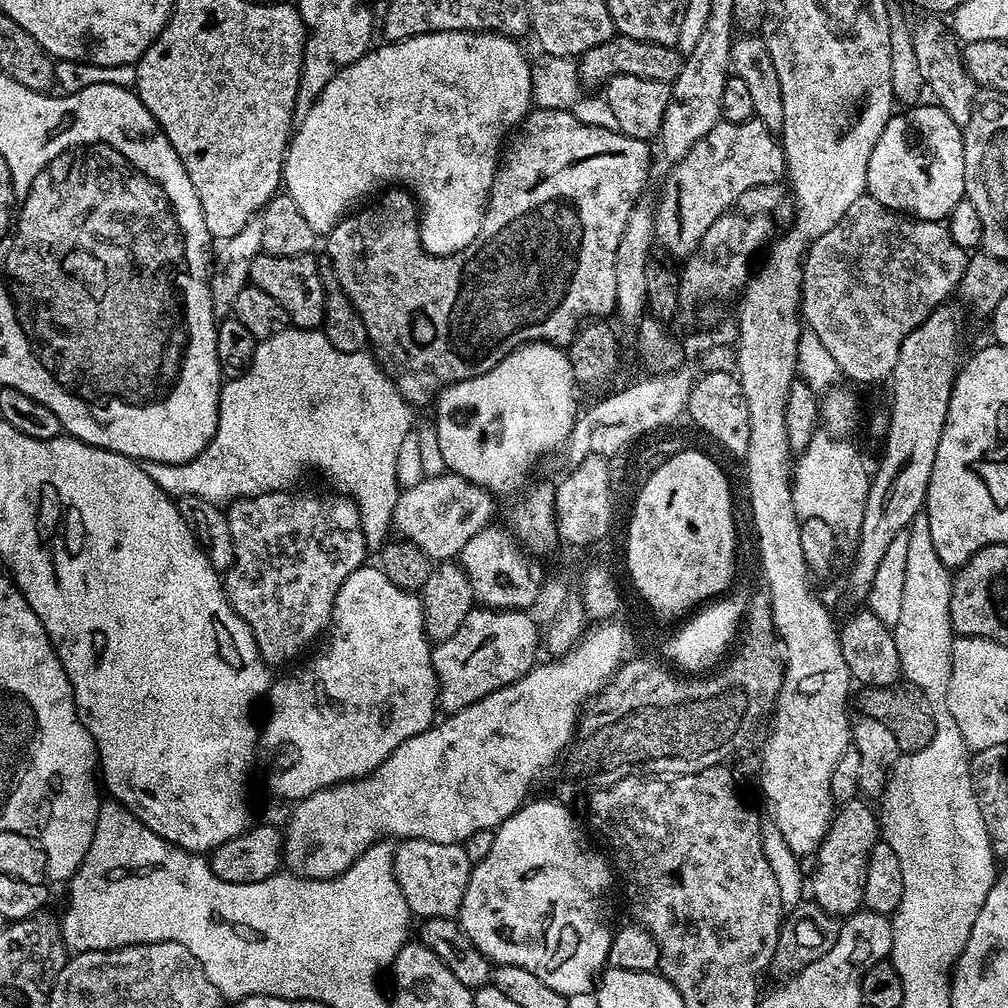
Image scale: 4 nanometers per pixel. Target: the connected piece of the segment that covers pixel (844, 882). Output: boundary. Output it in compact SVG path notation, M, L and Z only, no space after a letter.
M853 798L833 811L824 839L814 853L816 873L810 876L810 892L812 888L815 907L833 918L847 918L861 911L864 902L864 873L878 840L878 816L863 802Z

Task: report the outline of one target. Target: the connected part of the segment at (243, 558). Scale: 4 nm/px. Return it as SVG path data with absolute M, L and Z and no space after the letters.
M285 490L282 492L267 492L261 496L250 496L243 500L234 500L226 508L228 525L230 526L230 538L234 538L236 557L234 558L232 567L228 569L222 580L224 594L230 602L233 613L239 616L242 623L248 627L248 631L251 632L256 643L257 653L264 659L265 665L268 666L272 666L272 664L284 664L287 660L294 659L316 635L319 637L327 629L332 618L334 598L338 594L342 582L346 582L346 578L350 578L350 574L354 574L359 568L365 567L366 560L364 560L364 555L369 555L370 552L368 540L364 537L363 528L360 527L360 511L351 498L343 494L315 496L312 492L296 491Z

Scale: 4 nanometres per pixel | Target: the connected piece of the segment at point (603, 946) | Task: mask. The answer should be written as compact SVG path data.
M536 798L533 804L532 801L525 803L524 807L515 812L513 816L502 821L499 828L495 829L490 852L486 854L486 858L475 861L472 873L468 875L468 885L460 902L458 923L465 934L471 938L472 945L483 956L487 956L489 961L495 962L497 965L513 964L514 966L522 966L522 970L530 970L530 974L542 978L542 982L546 982L546 986L551 986L566 997L575 998L575 996L582 995L583 992L589 991L588 993L591 993L593 991L602 969L608 964L608 951L612 945L614 932L613 929L610 930L604 925L604 920L600 917L599 910L596 909L596 892L603 890L604 879L607 878L608 872L610 876L609 865L607 863L604 863L605 865L599 864L596 861L596 856L592 853L587 838L580 836L580 828L576 825L576 820L572 817L572 812L568 808L571 807L567 803L557 799Z

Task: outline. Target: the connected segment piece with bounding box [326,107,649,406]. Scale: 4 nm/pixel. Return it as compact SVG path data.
M537 107L520 121L499 157L496 177L488 194L488 207L480 217L478 234L470 242L470 246L457 248L448 256L433 256L429 249L422 246L420 240L422 224L418 219L417 201L411 191L400 186L388 190L393 192L386 193L369 208L364 208L361 212L353 211L331 225L326 236L326 255L334 266L334 274L346 298L354 306L354 310L358 310L362 323L366 326L371 351L407 404L431 405L450 385L494 370L494 366L498 366L502 358L506 358L515 348L521 348L524 344L568 346L581 325L589 318L608 318L608 315L615 313L615 251L618 250L619 239L626 229L627 216L643 197L640 195L644 192L644 179L648 176L648 147L645 141L625 136L619 130L584 125L576 117L575 111Z

